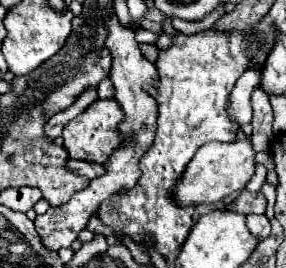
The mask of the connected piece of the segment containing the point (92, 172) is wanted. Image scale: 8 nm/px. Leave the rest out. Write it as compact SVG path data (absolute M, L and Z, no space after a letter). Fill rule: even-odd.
M68 160L68 168L72 170L72 172L78 172L80 176L86 176L86 178L98 178L98 176L102 176L104 172L106 172L106 168L104 166L100 166L100 164L92 164L92 162L84 162L84 160Z

